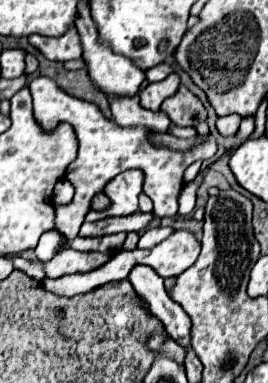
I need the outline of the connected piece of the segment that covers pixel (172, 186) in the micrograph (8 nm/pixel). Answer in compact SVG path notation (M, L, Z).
M35 77L29 85L33 95L33 111L39 123L45 129L55 127L55 123L65 121L71 123L77 139L79 139L79 155L75 163L67 169L67 179L75 185L75 197L67 205L55 207L55 225L68 241L74 239L85 220L87 211L91 207L91 199L103 191L105 183L111 181L115 175L127 169L143 169L145 171L145 193L153 199L153 213L159 217L176 217L178 215L179 195L183 189L183 171L189 163L197 159L209 159L217 153L217 143L213 137L209 137L199 147L193 147L191 151L171 151L167 147L153 147L149 143L149 129L143 127L119 127L113 121L105 119L97 105L71 97L65 91L61 91L53 79L49 77Z

